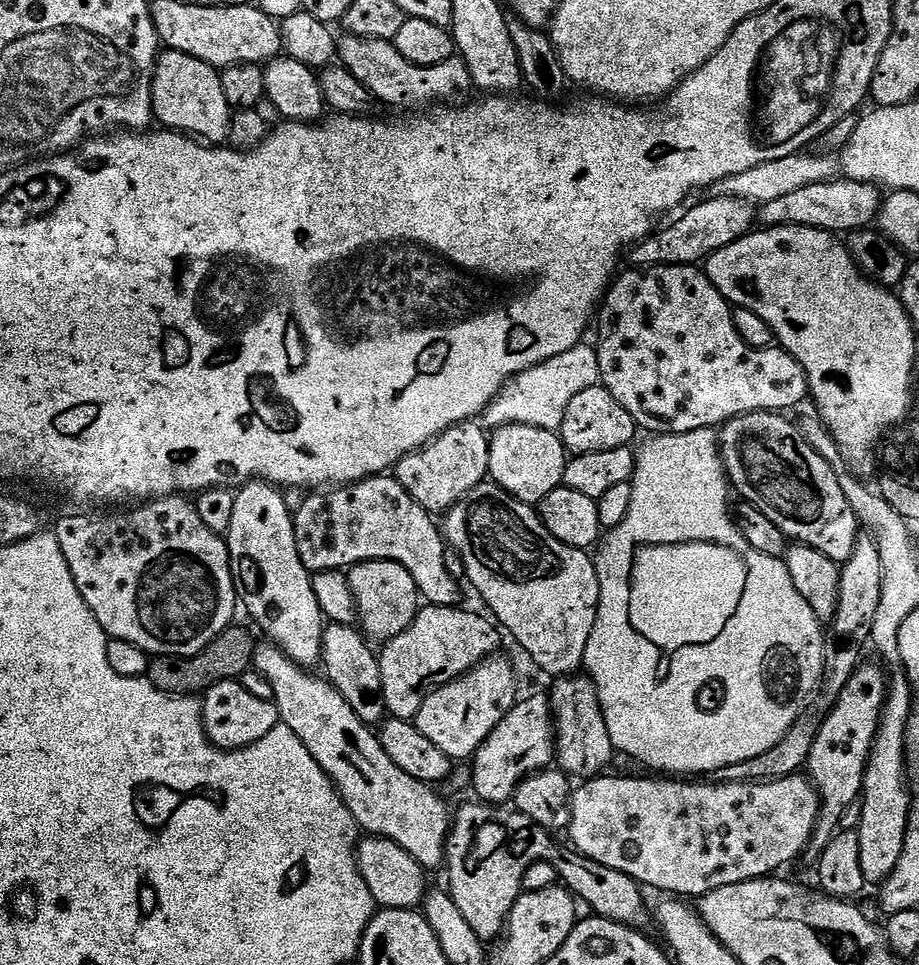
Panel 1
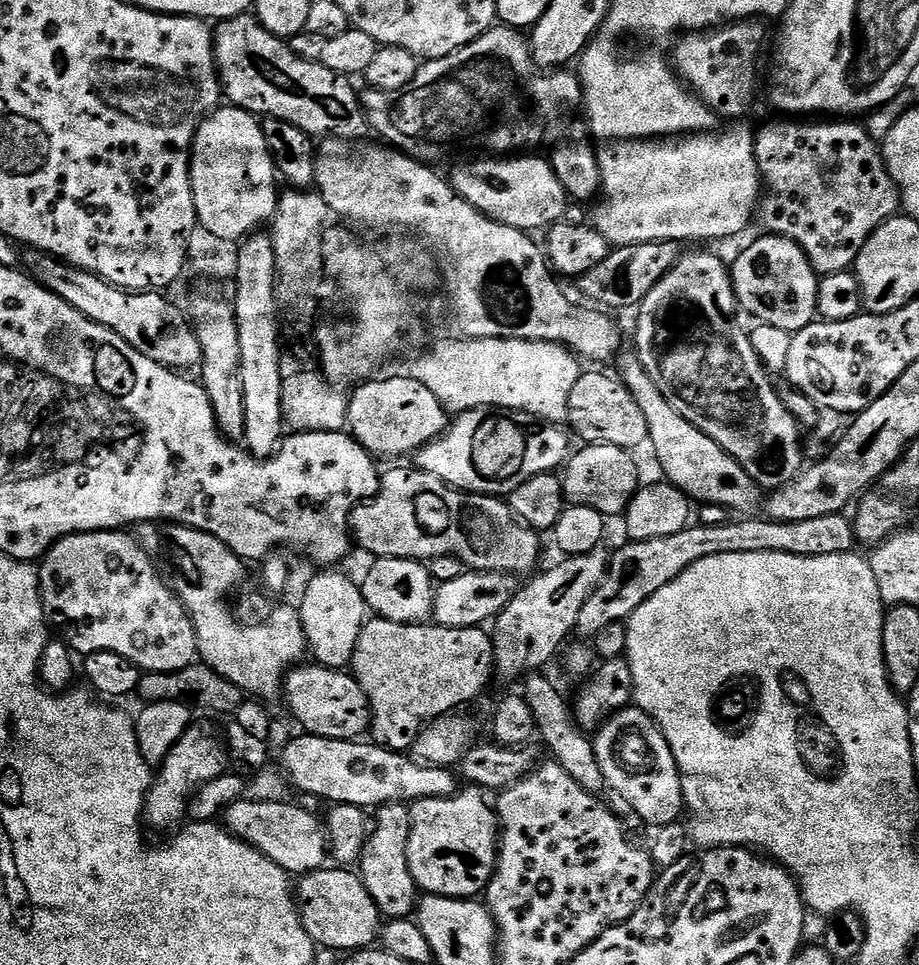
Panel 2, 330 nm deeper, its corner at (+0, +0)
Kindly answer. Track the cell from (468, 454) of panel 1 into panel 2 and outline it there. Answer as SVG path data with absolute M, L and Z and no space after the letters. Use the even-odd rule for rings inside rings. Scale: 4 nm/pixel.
M410 377L380 380L369 379L361 383L349 402L347 431L374 458L385 456L392 460L395 456L411 457L422 446L434 442L447 430L450 414L434 398L434 393L422 382Z

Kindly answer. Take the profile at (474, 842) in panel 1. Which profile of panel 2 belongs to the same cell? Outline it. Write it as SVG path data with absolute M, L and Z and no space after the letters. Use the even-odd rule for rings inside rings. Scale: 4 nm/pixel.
M460 790L454 796L426 798L411 805L408 865L421 893L470 900L479 897L492 881L502 829L493 805L487 804L479 791L468 791L472 792Z

